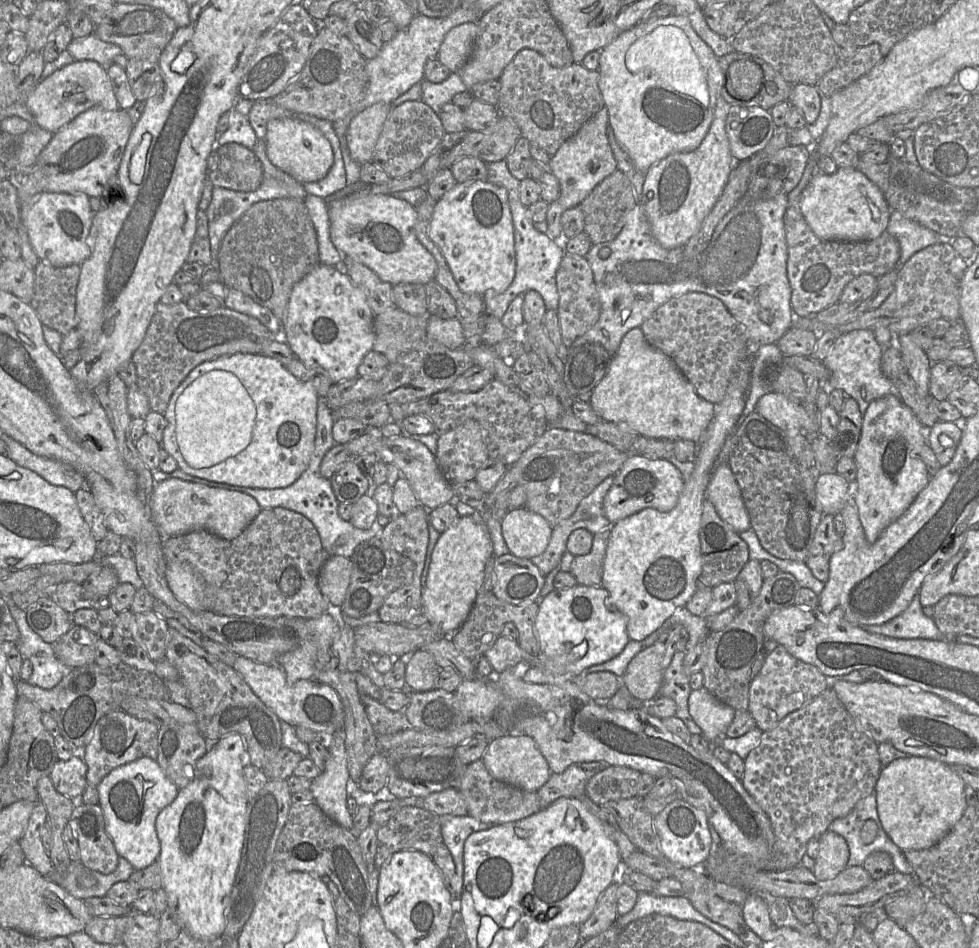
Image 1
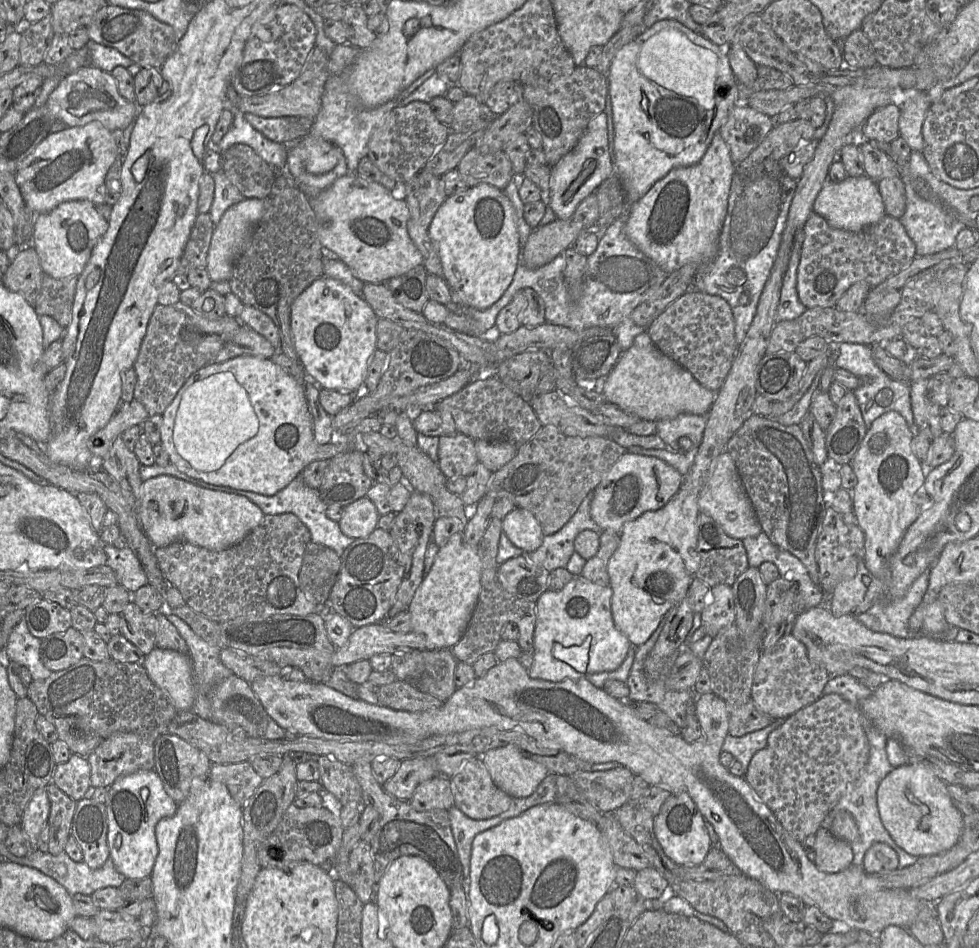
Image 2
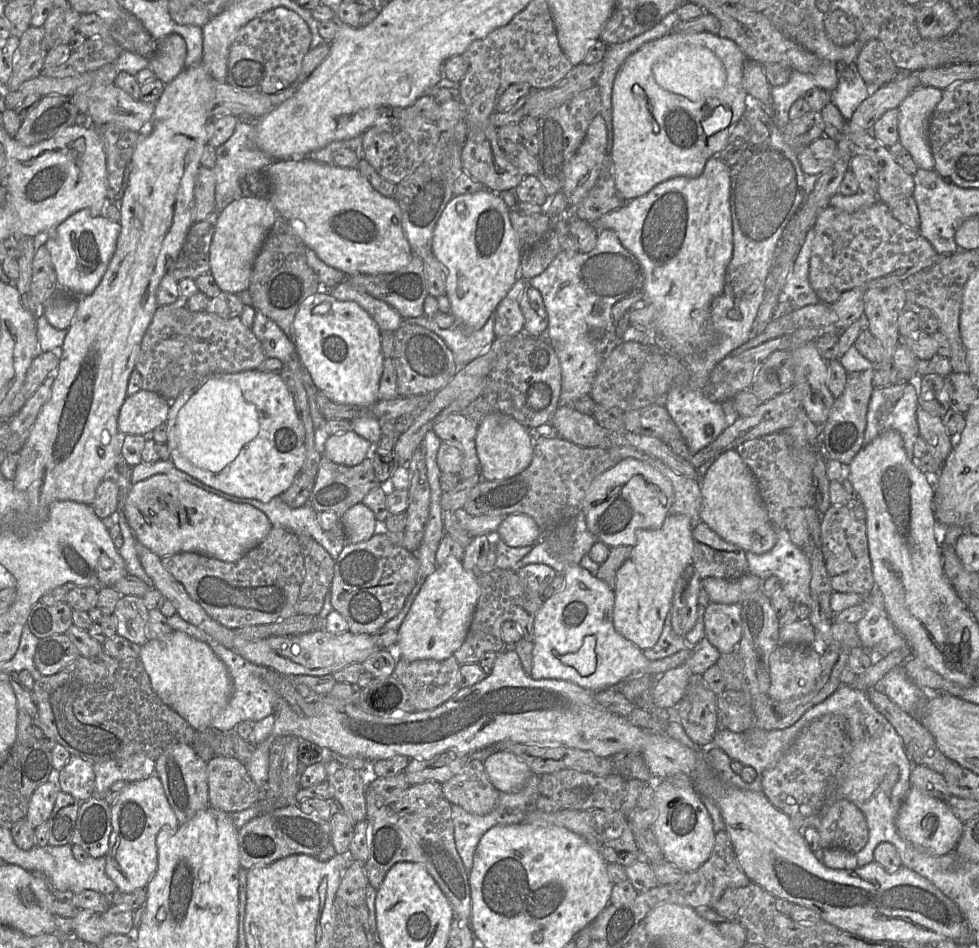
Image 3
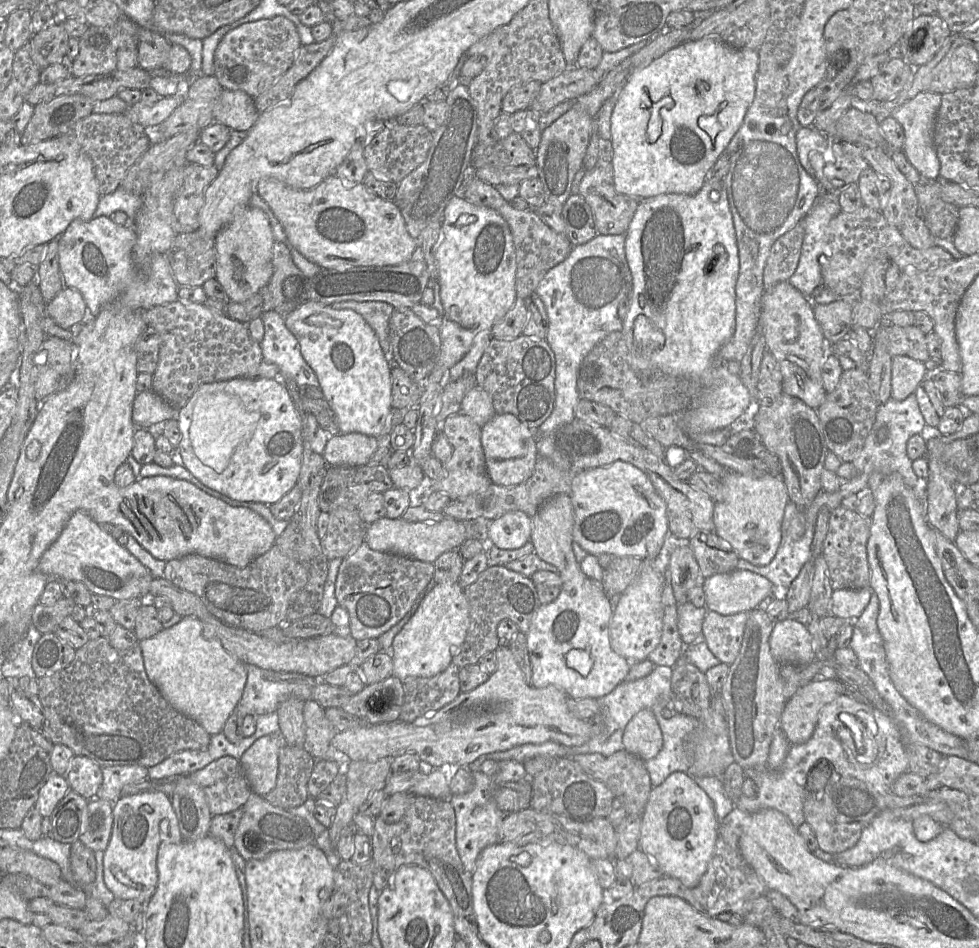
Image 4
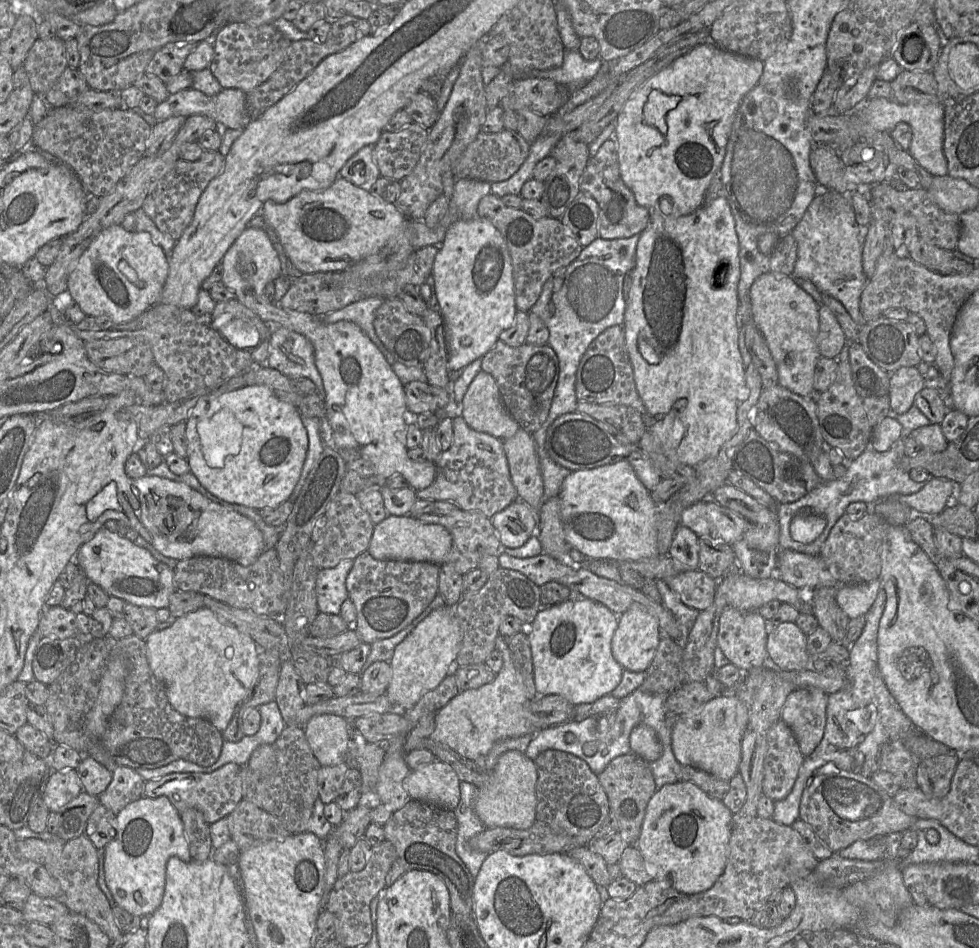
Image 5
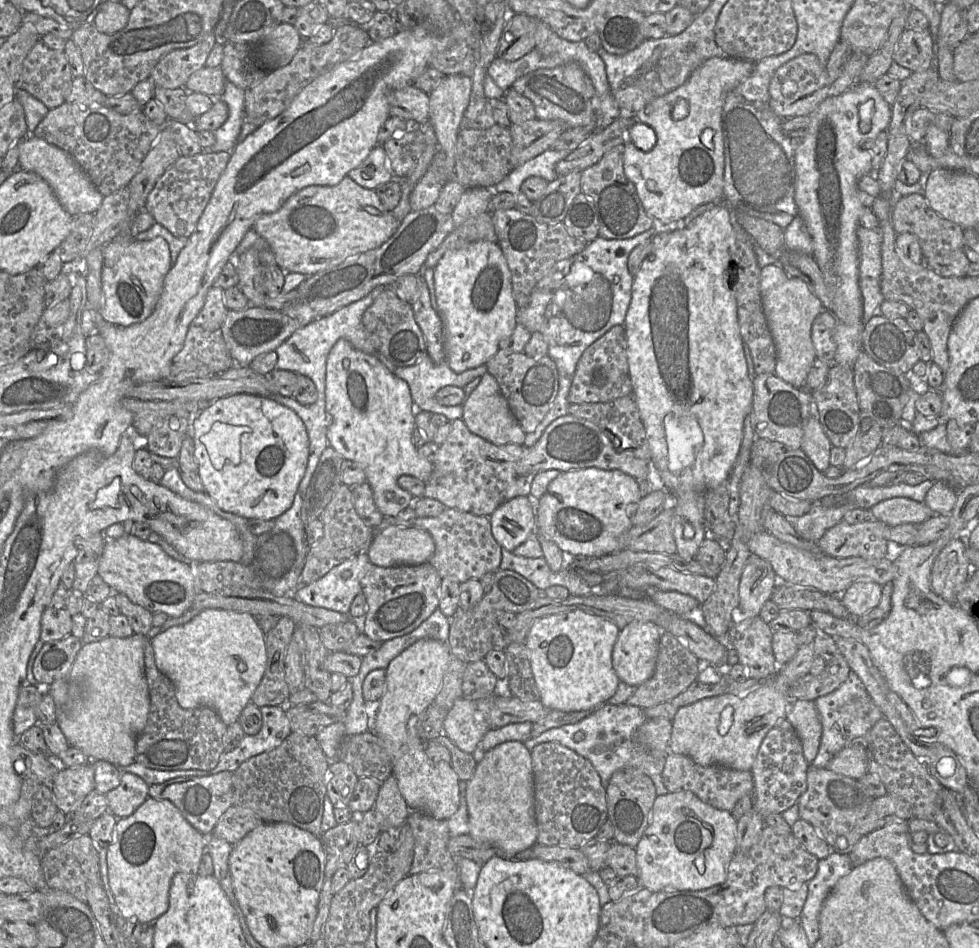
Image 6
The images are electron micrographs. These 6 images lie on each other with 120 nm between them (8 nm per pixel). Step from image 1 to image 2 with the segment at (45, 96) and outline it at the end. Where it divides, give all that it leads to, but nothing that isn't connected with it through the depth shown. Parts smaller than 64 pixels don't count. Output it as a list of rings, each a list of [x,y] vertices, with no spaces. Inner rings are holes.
[[[89,65],[63,77],[50,93],[45,105],[56,119],[68,127],[84,126],[90,122],[100,122],[110,131],[122,131],[139,114],[140,106],[126,100],[118,91],[116,80],[111,73]]]

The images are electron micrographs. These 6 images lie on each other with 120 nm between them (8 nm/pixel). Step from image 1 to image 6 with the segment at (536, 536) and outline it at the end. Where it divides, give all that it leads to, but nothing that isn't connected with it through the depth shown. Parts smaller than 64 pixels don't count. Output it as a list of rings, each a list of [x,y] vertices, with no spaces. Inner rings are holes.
[[[518,496],[497,507],[490,515],[491,531],[496,542],[513,551],[535,531],[534,502]]]

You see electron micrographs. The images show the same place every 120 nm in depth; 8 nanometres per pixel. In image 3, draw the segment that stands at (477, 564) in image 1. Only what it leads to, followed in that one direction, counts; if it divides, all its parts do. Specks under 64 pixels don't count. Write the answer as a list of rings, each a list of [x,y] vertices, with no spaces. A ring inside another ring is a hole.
[[[450,555],[446,563],[430,575],[398,630],[396,655],[406,661],[442,661],[463,644],[480,596],[477,572],[464,569],[462,562]]]

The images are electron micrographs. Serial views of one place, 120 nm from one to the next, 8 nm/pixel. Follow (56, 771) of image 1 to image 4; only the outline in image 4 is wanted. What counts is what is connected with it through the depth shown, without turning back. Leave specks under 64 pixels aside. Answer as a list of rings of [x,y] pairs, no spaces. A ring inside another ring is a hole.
[[[74,756],[64,776],[70,790],[87,800],[96,798],[103,782],[102,767],[85,756]]]

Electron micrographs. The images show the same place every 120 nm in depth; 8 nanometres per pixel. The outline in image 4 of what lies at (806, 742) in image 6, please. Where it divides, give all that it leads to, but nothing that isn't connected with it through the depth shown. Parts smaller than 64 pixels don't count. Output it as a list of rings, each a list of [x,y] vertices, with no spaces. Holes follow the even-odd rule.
[[[817,678],[800,687],[787,701],[779,728],[791,745],[807,742],[816,728],[821,709],[838,695],[842,682],[838,679]]]

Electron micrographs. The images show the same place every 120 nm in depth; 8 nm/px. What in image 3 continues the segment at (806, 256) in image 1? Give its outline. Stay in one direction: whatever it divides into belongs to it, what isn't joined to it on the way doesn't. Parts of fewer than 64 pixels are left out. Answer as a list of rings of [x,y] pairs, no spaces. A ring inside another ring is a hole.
[[[877,201],[854,213],[847,213],[829,206],[816,219],[813,226],[814,240],[809,266],[809,282],[820,302],[831,305],[848,290],[860,288],[887,288],[903,282],[907,277],[933,266],[937,253],[918,231],[907,228],[893,217],[889,207]]]

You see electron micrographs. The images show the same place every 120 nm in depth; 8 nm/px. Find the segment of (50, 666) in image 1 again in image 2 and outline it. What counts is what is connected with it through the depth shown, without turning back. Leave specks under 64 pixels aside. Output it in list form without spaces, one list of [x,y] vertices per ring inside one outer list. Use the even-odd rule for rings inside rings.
[[[23,618],[16,624],[5,646],[7,659],[29,669],[33,680],[44,680],[52,671],[47,669],[40,655],[41,639],[34,637]]]

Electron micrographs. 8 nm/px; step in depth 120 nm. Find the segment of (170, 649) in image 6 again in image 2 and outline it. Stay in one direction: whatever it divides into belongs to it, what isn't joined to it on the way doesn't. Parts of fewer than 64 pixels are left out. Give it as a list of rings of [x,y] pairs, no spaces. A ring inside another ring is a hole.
[[[155,647],[145,656],[150,680],[171,699],[178,711],[189,710],[195,700],[192,663],[187,654]]]

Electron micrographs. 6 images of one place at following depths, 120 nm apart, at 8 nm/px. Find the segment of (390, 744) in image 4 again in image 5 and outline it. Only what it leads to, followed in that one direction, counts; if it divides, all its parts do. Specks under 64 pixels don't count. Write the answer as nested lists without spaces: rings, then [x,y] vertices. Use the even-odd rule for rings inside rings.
[[[504,636],[497,637],[495,650],[501,654],[503,660],[503,666],[495,679],[478,689],[461,691],[452,698],[436,712],[435,729],[429,736],[471,760],[487,755],[498,741],[536,734],[541,730],[540,720],[530,709],[531,701],[527,698],[522,678],[512,662]]]

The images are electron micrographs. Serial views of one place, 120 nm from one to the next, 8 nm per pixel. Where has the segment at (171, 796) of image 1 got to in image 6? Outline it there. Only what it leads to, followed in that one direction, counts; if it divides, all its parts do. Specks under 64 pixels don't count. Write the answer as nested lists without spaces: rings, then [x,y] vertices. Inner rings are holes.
[[[149,797],[132,815],[117,820],[115,840],[106,850],[108,883],[121,916],[152,926],[169,908],[169,890],[174,875],[198,874],[206,851],[206,836],[193,828],[171,801]]]

